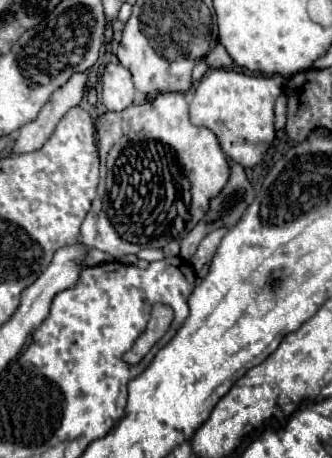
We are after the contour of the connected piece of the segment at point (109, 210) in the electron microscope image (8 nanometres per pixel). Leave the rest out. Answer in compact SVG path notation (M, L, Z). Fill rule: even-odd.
M181 93L157 95L153 101L141 101L119 113L99 117L99 157L101 181L97 199L81 225L81 243L101 249L119 259L141 249L161 249L171 241L181 241L209 211L209 201L225 187L231 167L217 137L207 127L195 127L189 121L189 105Z

